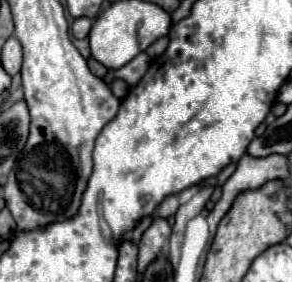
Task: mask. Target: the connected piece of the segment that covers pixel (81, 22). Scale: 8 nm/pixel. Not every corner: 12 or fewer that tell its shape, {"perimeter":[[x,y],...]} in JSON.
{"perimeter":[[77,18],[71,34],[79,40],[91,30],[89,18]]}

